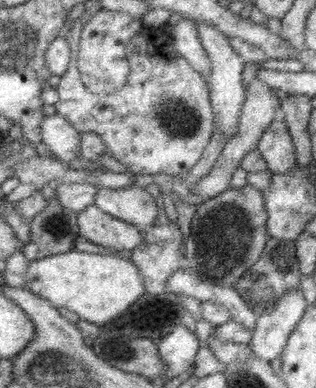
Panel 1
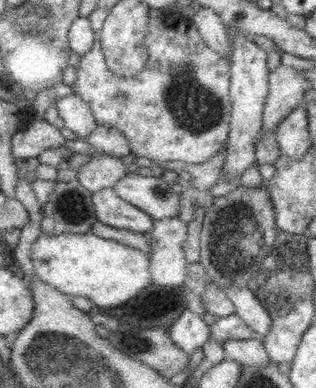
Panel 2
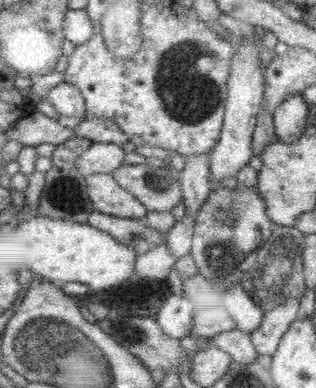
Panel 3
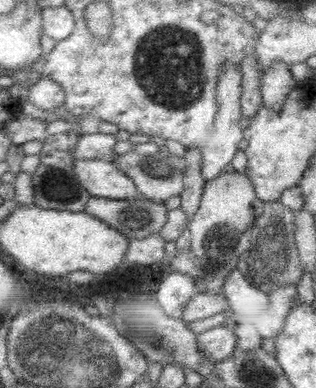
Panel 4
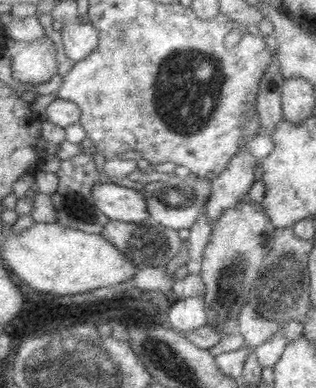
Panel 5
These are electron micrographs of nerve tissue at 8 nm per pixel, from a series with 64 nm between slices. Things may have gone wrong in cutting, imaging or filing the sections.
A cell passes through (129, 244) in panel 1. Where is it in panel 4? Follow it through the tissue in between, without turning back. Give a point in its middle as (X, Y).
(107, 181)

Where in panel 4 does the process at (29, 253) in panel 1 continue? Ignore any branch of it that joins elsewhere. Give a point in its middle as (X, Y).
(56, 183)

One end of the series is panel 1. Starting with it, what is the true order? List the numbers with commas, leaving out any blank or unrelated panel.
1, 2, 3, 4, 5

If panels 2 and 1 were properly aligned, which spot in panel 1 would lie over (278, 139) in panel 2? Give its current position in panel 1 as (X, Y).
(261, 146)

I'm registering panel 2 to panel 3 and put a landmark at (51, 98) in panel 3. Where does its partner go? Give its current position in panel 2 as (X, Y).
(57, 108)

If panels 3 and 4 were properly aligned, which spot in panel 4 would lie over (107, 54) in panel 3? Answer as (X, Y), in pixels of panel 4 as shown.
(87, 49)

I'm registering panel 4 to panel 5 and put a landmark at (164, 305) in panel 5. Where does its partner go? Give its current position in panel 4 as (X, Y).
(152, 281)

